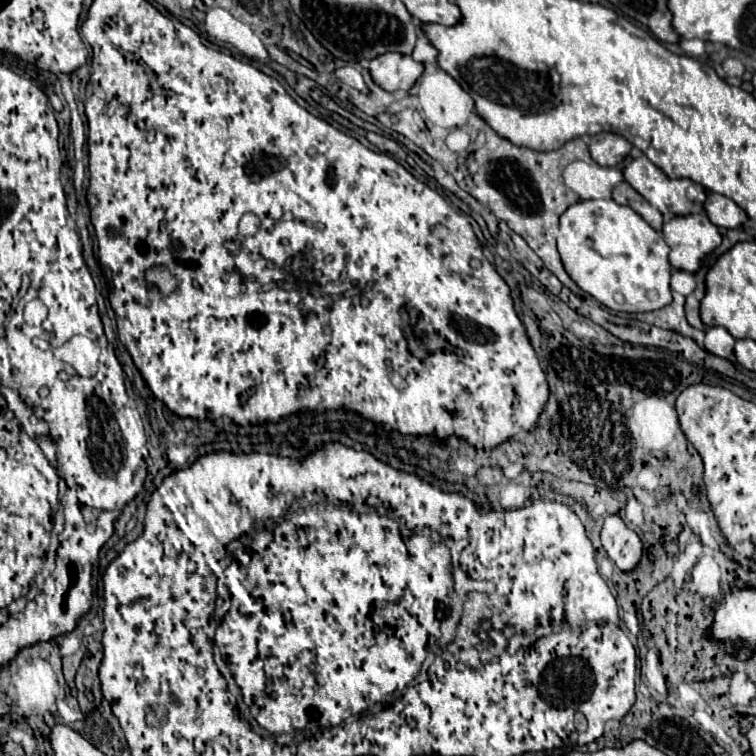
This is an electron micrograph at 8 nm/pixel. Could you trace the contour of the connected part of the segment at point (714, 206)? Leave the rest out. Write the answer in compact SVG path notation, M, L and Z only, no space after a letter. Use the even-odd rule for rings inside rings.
M708 193L704 209L716 227L734 229L734 227L740 227L742 223L748 221L748 215L732 199L728 199L720 193Z

